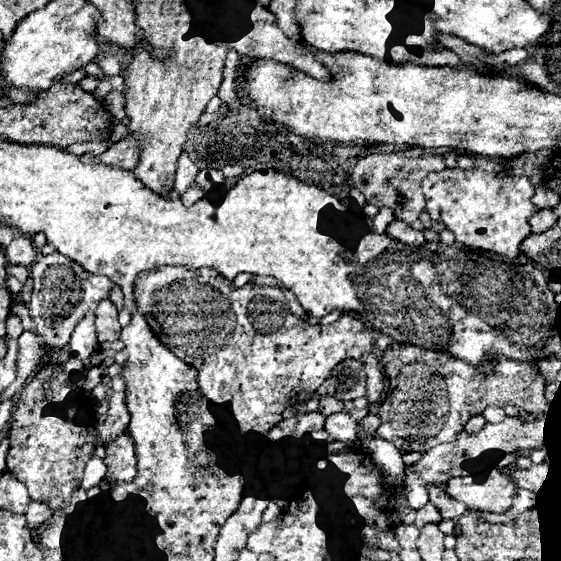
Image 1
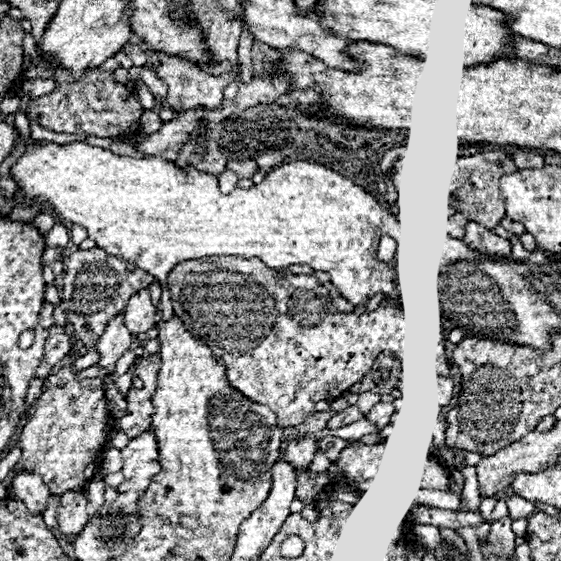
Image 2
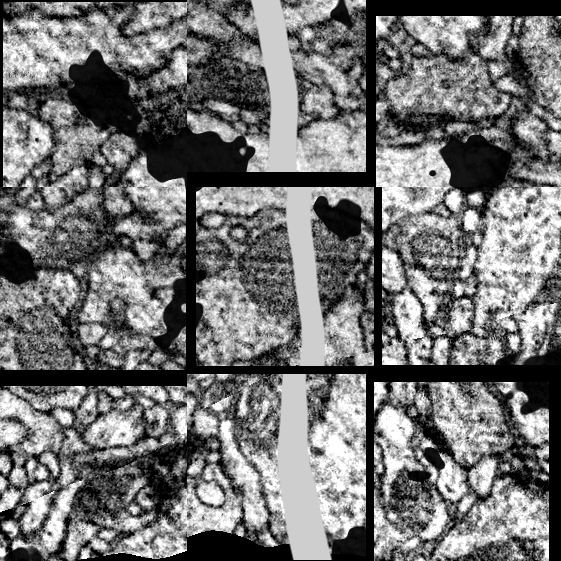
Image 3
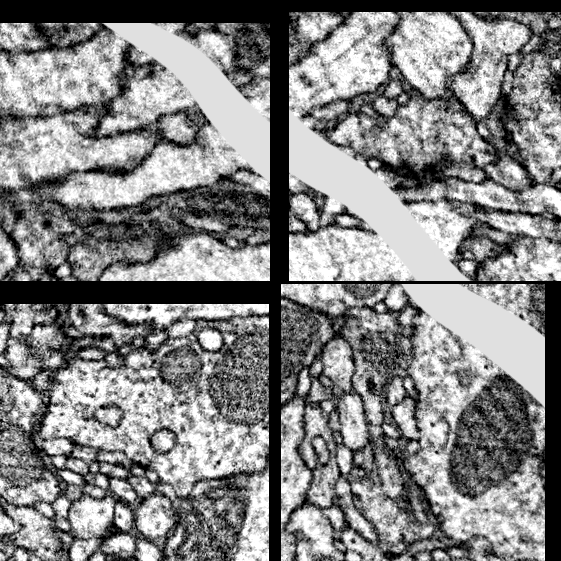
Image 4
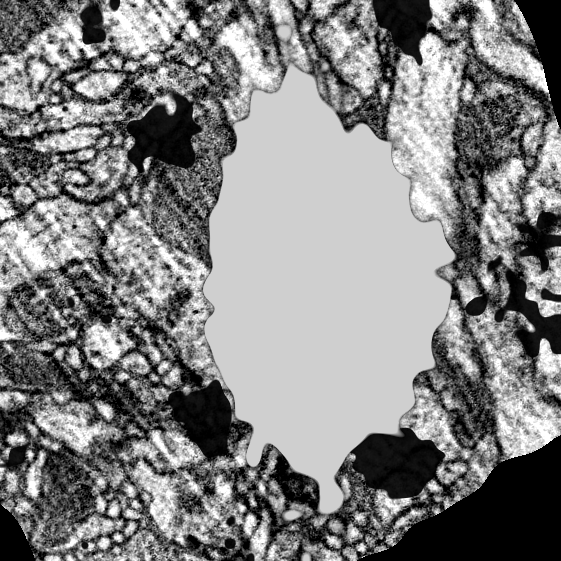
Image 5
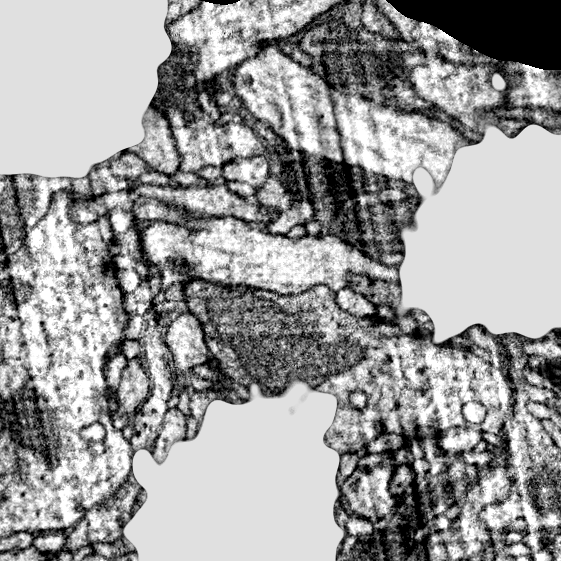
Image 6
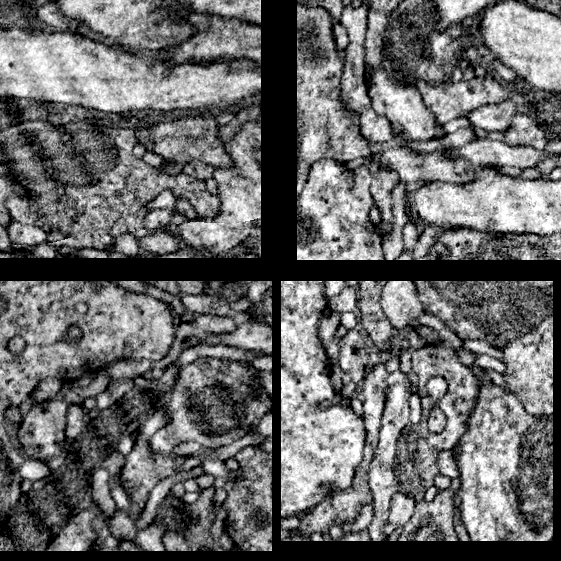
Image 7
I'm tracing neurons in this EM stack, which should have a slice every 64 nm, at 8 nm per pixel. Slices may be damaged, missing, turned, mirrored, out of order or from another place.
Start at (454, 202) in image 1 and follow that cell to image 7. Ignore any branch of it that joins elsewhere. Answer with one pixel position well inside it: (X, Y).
(252, 209)

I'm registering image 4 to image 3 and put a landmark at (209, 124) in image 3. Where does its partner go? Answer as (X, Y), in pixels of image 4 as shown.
(199, 242)

